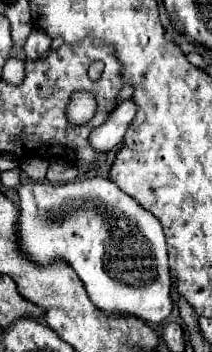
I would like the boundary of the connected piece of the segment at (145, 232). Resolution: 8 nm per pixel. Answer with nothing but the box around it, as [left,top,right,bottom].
[17,178,173,324]

